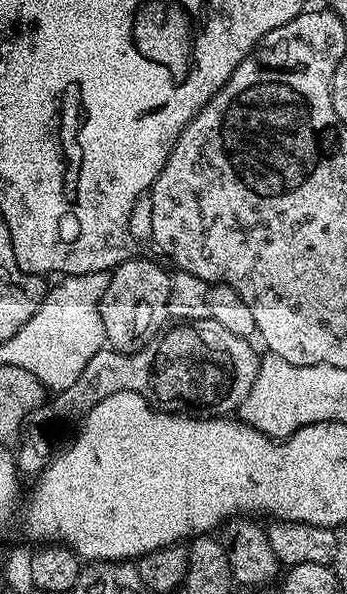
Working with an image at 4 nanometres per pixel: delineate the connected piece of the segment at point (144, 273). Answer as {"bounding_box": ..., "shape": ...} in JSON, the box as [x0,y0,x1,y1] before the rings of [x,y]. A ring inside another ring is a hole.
{"bounding_box":[100,256,170,354],"shape":[[[135,256],[109,271],[110,283],[100,300],[100,320],[104,324],[106,346],[122,354],[135,354],[148,345],[167,325],[170,274],[162,266]]]}

